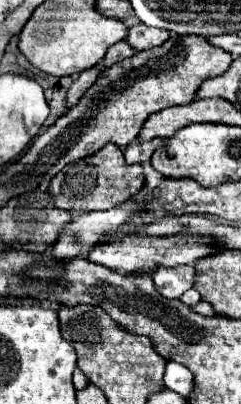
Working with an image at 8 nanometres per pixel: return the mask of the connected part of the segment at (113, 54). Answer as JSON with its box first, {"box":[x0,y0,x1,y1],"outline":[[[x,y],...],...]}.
{"box":[101,40,135,68],"outline":[[[123,40],[123,42],[117,42],[117,44],[113,44],[109,50],[107,50],[107,54],[105,54],[105,58],[103,58],[103,62],[101,62],[101,66],[103,68],[107,68],[107,66],[113,66],[115,62],[119,62],[119,60],[125,60],[127,56],[131,56],[135,50],[131,50],[131,46],[127,46],[127,42]]]}

